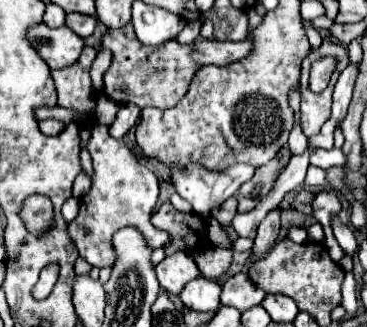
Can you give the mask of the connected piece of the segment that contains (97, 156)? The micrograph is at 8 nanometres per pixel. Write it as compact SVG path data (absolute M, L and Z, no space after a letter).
M95 125L91 131L91 141L87 145L93 159L91 189L79 203L79 215L67 225L67 233L79 255L93 267L111 267L113 265L113 247L111 235L121 229L125 223L141 227L139 231L147 237L153 249L163 247L169 241L169 233L151 225L151 213L157 203L159 183L155 173L137 161L133 151L125 145L123 139L113 139L107 133L105 125Z

